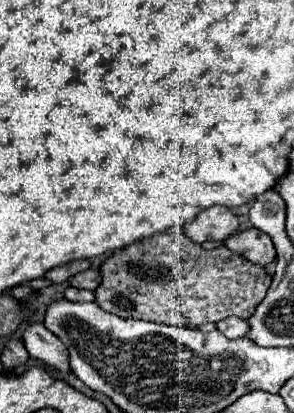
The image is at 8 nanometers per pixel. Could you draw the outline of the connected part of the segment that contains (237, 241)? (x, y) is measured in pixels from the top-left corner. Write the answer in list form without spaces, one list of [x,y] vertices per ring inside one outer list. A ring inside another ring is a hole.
[[[248,228],[244,232],[238,232],[238,234],[230,236],[224,244],[232,252],[244,256],[246,260],[250,260],[258,266],[266,266],[276,258],[276,248],[274,248],[270,236],[260,232],[258,228]]]

